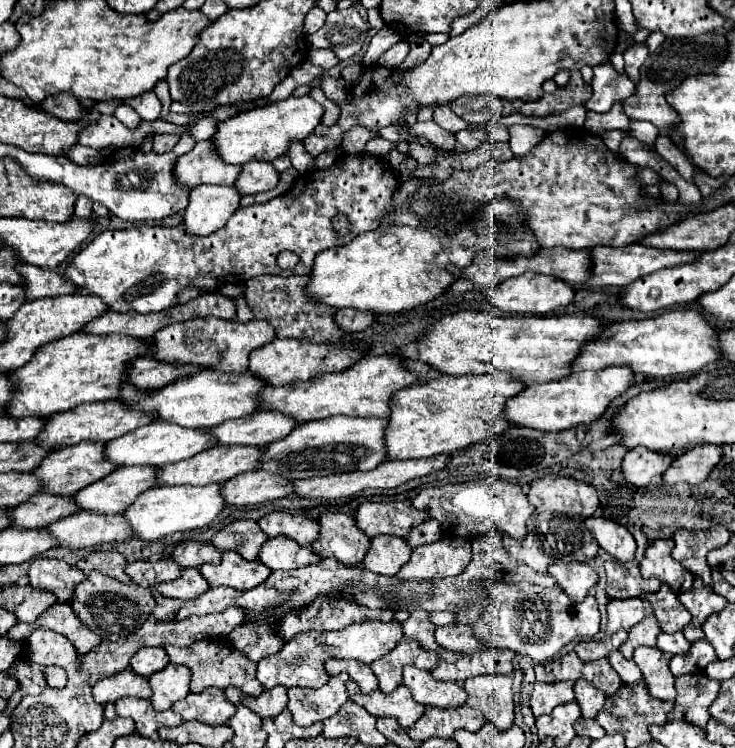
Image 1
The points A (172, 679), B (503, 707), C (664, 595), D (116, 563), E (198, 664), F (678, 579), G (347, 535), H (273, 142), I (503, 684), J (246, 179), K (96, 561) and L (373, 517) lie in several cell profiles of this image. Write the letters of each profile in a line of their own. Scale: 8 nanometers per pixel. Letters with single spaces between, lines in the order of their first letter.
A
B I
C
D K
E
F
G
H
J
L

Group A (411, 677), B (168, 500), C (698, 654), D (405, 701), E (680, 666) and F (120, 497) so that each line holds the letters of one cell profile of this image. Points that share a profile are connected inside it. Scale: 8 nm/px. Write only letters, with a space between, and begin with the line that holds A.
A
B
C E
D
F

